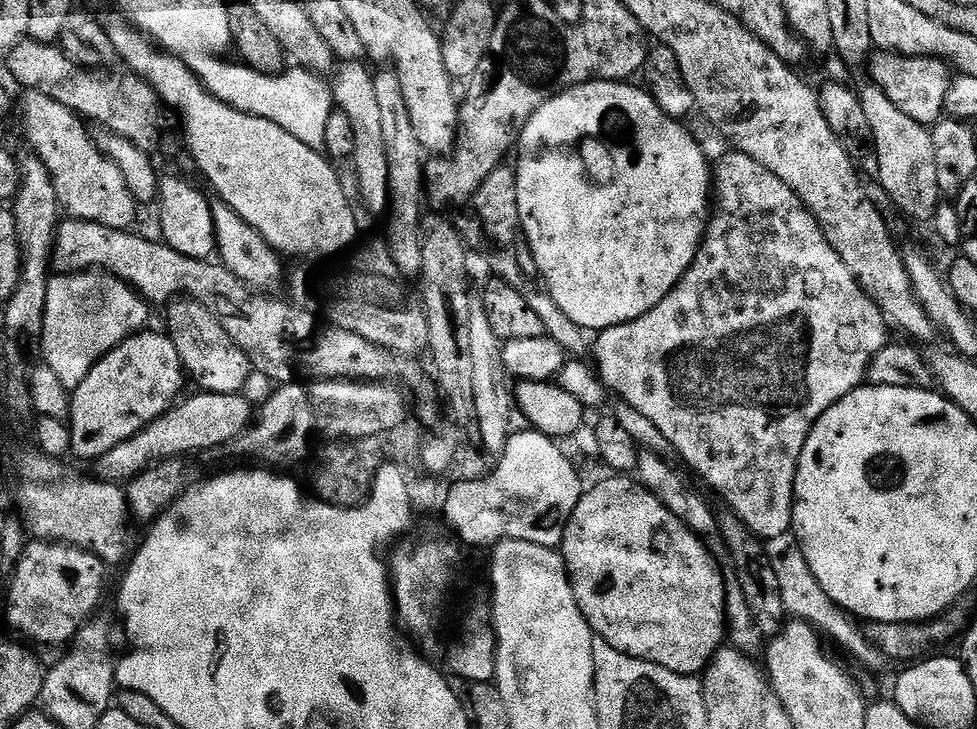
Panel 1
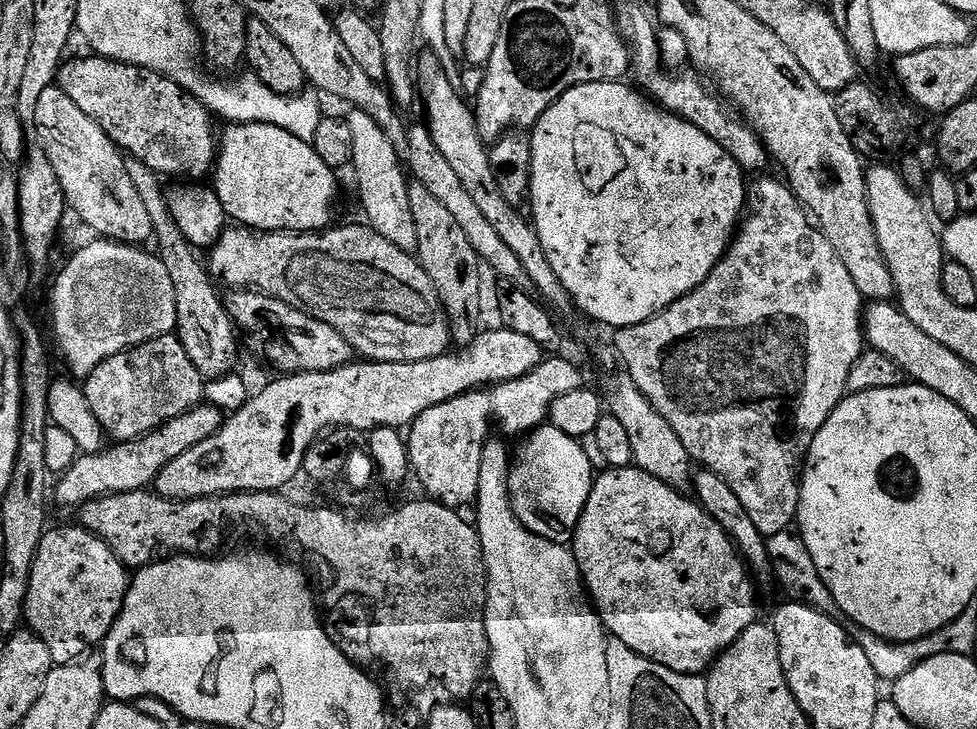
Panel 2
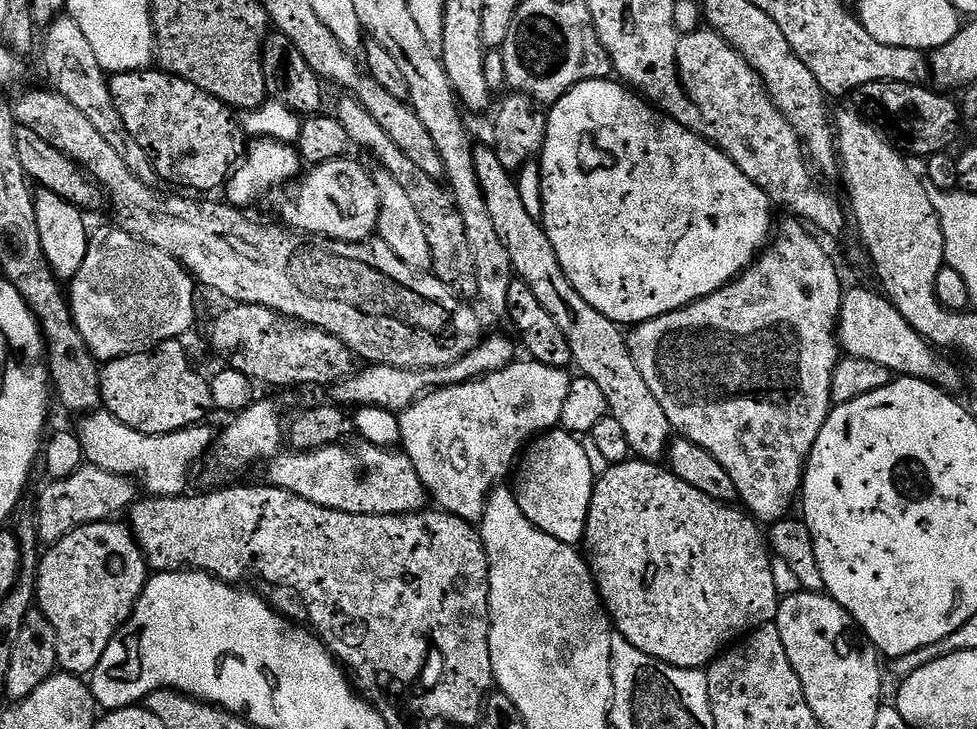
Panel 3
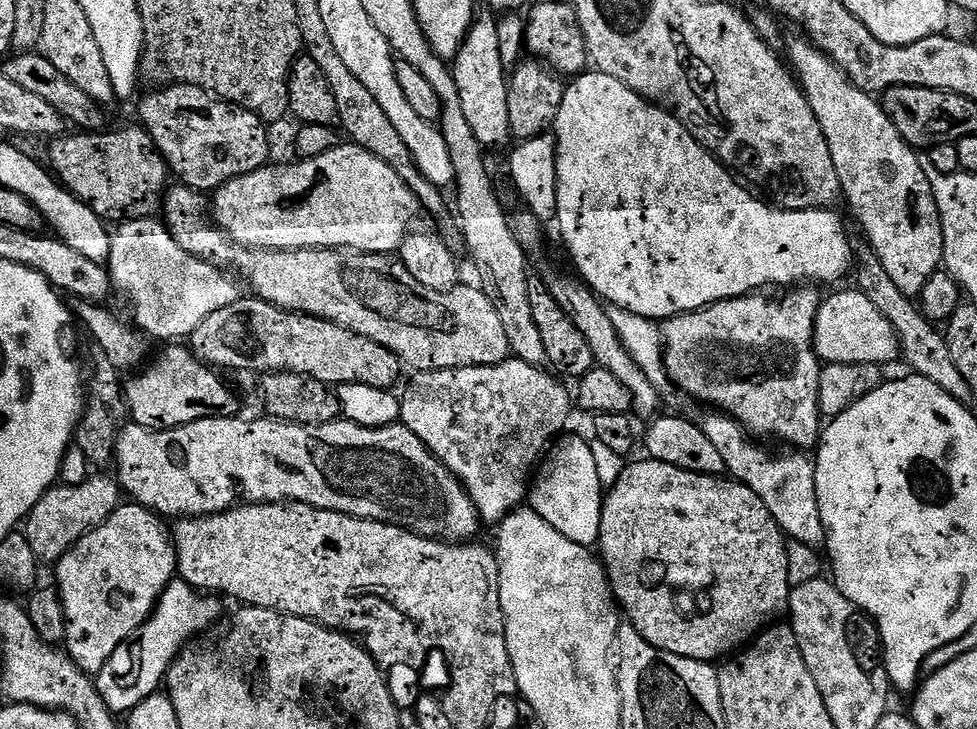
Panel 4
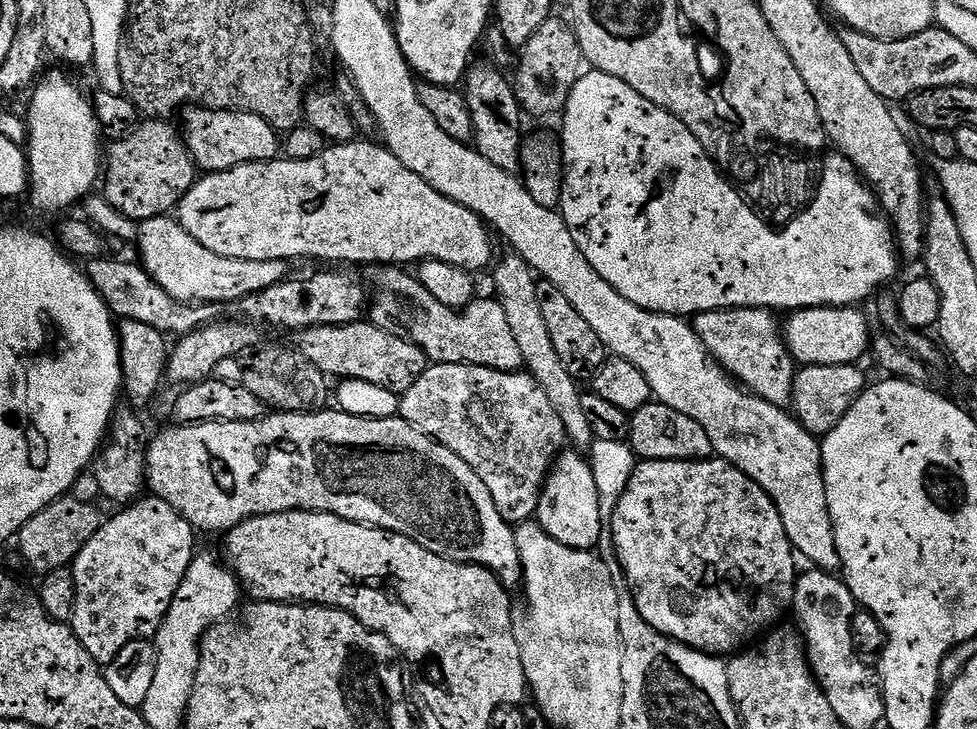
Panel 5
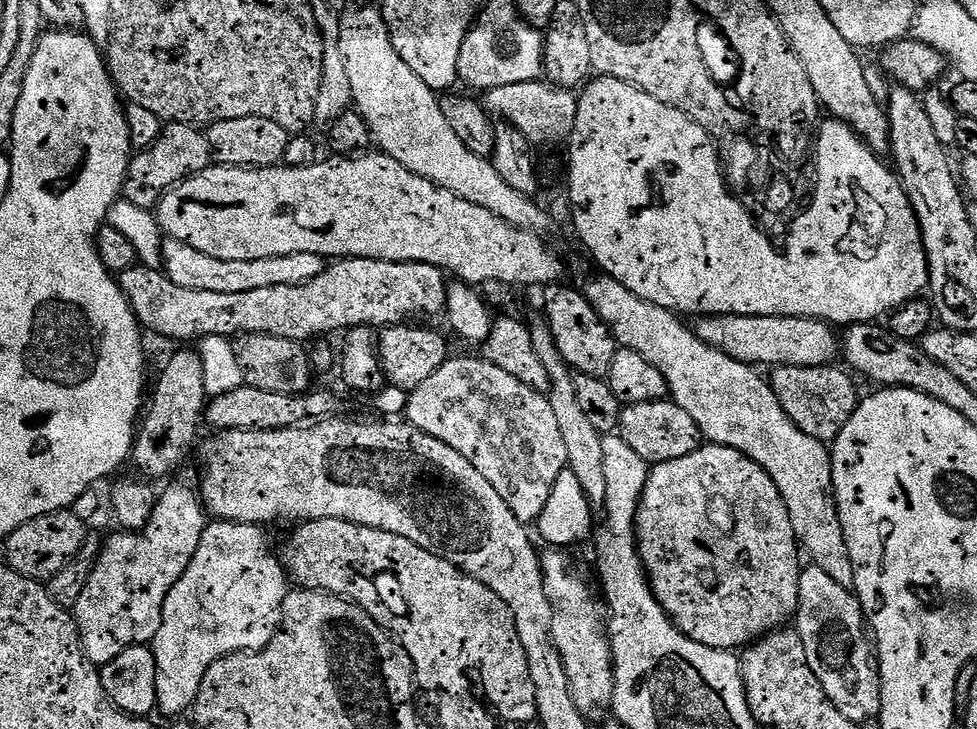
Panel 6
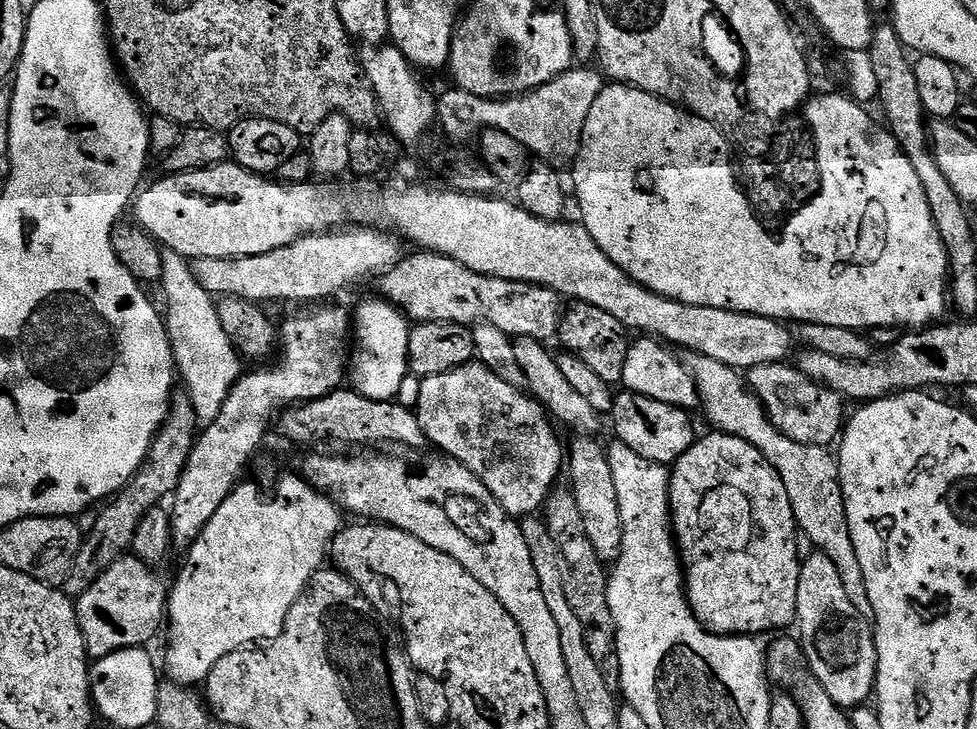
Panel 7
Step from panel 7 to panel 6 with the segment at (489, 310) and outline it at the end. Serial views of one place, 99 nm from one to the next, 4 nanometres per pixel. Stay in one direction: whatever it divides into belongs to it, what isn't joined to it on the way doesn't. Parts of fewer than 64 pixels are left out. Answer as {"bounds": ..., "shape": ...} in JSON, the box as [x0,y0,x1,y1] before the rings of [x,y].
{"bounds":[119,256,449,342],"shape":[[[350,256],[329,263],[310,282],[294,286],[261,286],[259,290],[245,290],[238,294],[221,294],[214,290],[190,290],[178,286],[160,268],[149,268],[143,262],[137,262],[130,270],[119,273],[120,289],[126,294],[132,312],[145,333],[153,332],[156,336],[165,336],[168,340],[200,341],[206,336],[226,336],[235,338],[243,332],[252,334],[274,334],[274,338],[290,338],[309,342],[315,336],[324,336],[327,332],[347,333],[350,328],[371,328],[383,330],[393,324],[411,321],[411,316],[432,316],[444,312],[448,297],[449,277],[438,266],[422,262],[390,262],[374,258]]]}

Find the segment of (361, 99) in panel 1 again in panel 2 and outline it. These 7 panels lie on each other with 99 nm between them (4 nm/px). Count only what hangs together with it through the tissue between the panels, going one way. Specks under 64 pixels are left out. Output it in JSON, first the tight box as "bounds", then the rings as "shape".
{"bounds":[346,110,418,253],"shape":[[[359,110],[349,112],[352,113],[347,113],[346,119],[354,137],[354,158],[350,168],[351,171],[356,171],[356,192],[360,195],[361,206],[364,207],[363,219],[369,228],[382,234],[386,242],[394,242],[398,250],[415,253],[418,246],[418,226],[410,211],[410,180],[401,158],[394,150],[390,138],[382,134],[378,122],[374,122],[370,114]]]}

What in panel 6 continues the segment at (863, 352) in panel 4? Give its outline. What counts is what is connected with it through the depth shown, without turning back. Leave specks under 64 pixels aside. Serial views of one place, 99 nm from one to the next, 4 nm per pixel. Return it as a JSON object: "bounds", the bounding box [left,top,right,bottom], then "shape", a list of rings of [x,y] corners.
{"bounds":[694,316,838,368],"shape":[[[706,316],[695,321],[694,331],[703,344],[722,350],[738,362],[753,366],[772,364],[776,368],[822,368],[831,365],[835,361],[832,359],[838,356],[837,329],[823,320],[811,320],[809,316]]]}

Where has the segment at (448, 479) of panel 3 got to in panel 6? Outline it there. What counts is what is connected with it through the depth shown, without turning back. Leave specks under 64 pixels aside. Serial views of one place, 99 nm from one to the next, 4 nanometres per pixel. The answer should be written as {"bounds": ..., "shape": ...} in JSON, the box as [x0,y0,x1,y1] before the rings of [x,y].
{"bounds":[407,358,566,526],"shape":[[[450,358],[408,398],[407,423],[458,450],[510,506],[510,514],[525,526],[537,523],[546,510],[558,474],[566,471],[566,442],[547,395],[518,382],[486,359]]]}

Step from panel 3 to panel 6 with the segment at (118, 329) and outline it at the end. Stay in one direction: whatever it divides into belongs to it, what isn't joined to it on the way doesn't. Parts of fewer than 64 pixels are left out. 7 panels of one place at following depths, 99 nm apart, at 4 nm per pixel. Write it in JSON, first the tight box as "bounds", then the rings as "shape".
{"bounds":[163,238,326,294],"shape":[[[168,238],[163,241],[164,262],[163,271],[178,286],[186,286],[190,290],[214,290],[221,294],[238,294],[245,290],[259,290],[261,286],[294,286],[302,282],[310,282],[310,278],[318,278],[326,267],[325,257],[318,254],[286,254],[278,258],[258,258],[250,262],[230,262],[222,258],[210,258],[210,254],[202,254],[202,250],[194,250],[186,242],[175,238]]]}

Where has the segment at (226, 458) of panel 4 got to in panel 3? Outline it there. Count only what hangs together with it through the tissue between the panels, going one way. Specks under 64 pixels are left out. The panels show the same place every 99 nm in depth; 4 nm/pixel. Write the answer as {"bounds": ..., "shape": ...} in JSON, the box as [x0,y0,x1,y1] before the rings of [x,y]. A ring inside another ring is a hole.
{"bounds":[75,410,430,516],"shape":[[[97,410],[91,414],[84,414],[79,417],[80,428],[75,429],[77,438],[80,439],[81,448],[84,451],[84,460],[89,465],[98,470],[110,470],[110,474],[118,474],[119,476],[131,476],[133,478],[141,478],[144,476],[144,484],[142,480],[142,488],[144,488],[149,497],[154,496],[182,496],[189,491],[188,479],[192,476],[192,467],[203,458],[209,455],[210,449],[214,444],[214,432],[208,429],[208,426],[193,426],[186,428],[182,432],[164,433],[161,436],[147,436],[139,433],[138,430],[131,429],[130,426],[124,425],[114,416],[114,414]],[[364,442],[361,448],[356,448],[353,452],[348,448],[340,447],[344,446],[335,443],[329,444],[327,448],[281,451],[280,455],[267,461],[267,483],[273,484],[275,488],[290,490],[323,508],[359,516],[406,516],[421,511],[427,505],[424,503],[429,502],[430,493],[424,487],[422,478],[418,476],[414,462],[403,450],[379,448],[370,442]]]}

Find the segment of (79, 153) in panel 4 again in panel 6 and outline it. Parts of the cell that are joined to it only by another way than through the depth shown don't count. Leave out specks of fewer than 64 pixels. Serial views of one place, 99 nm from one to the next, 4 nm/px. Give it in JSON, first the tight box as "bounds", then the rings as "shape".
{"bounds":[126,124,213,209],"shape":[[[170,124],[162,135],[148,148],[139,149],[129,159],[126,177],[126,199],[134,206],[155,209],[160,197],[165,196],[177,184],[187,180],[197,172],[205,172],[213,163],[212,151],[207,135],[199,127],[191,124]]]}

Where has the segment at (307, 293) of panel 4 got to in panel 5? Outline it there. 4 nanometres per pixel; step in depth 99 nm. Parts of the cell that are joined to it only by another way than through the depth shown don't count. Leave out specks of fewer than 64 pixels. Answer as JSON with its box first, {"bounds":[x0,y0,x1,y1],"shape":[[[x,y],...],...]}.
{"bounds":[370,266,524,372],"shape":[[[384,266],[377,272],[380,273],[373,278],[372,284],[370,280],[370,322],[386,330],[386,334],[414,342],[414,346],[428,355],[432,364],[469,364],[499,372],[518,372],[524,368],[522,350],[510,331],[510,321],[506,319],[506,310],[502,310],[499,300],[477,298],[467,308],[457,310],[442,306],[442,302],[438,302],[438,298],[434,298],[434,294],[430,294],[430,290],[426,290],[426,286],[422,286],[415,275],[407,276],[403,267]]]}

